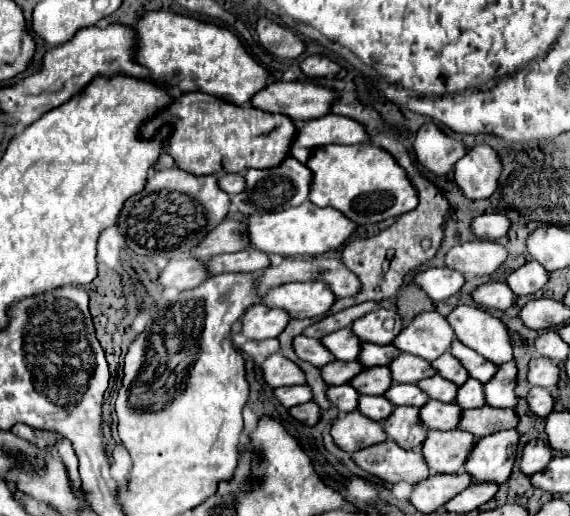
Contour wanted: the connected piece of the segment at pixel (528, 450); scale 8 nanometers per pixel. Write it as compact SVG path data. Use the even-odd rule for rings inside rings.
M531 440L523 448L519 468L521 468L523 474L533 476L535 472L543 470L549 464L551 458L553 458L553 452L551 452L551 448L549 448L547 442L543 442L543 440Z

